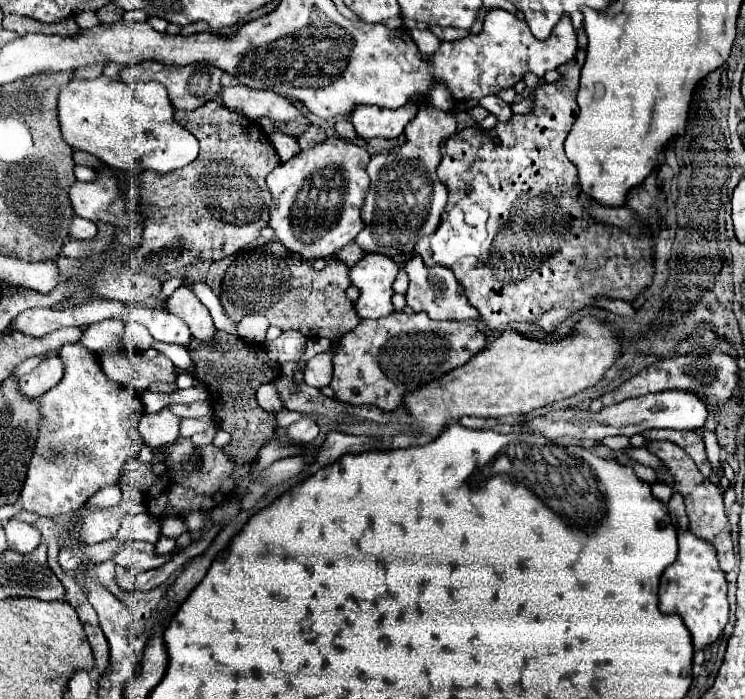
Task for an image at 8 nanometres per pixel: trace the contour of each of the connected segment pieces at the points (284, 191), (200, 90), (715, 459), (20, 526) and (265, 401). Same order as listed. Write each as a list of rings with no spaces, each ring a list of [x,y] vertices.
[[[326,139],[324,143],[300,151],[290,161],[280,163],[272,173],[266,177],[266,185],[272,195],[270,205],[270,221],[268,227],[274,229],[278,241],[294,255],[300,255],[302,259],[330,259],[334,257],[346,243],[350,243],[360,229],[364,229],[364,223],[360,219],[360,209],[364,203],[364,193],[368,191],[368,173],[366,165],[370,161],[370,153],[366,147],[354,145],[344,139]]]
[[[144,61],[144,63],[132,65],[132,67],[124,67],[120,73],[120,79],[126,83],[136,83],[136,81],[158,81],[158,83],[162,83],[168,89],[168,95],[170,95],[174,109],[186,109],[186,111],[194,111],[200,105],[204,105],[206,101],[216,99],[222,91],[220,77],[222,77],[222,71],[212,67],[212,65],[196,63],[190,67],[168,67],[168,65],[162,65],[158,61]]]
[[[705,429],[703,439],[708,460],[712,466],[712,470],[718,475],[720,473],[720,446],[718,444],[716,435],[713,431]]]
[[[8,521],[6,525],[8,549],[18,553],[32,553],[40,545],[40,531],[34,525],[22,521]]]
[[[264,383],[258,387],[258,405],[272,413],[278,413],[282,409],[282,401],[280,401],[280,395],[276,393],[274,383]]]

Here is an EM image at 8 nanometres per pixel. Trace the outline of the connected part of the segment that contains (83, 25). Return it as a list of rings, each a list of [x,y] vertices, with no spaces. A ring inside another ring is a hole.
[[[84,11],[84,13],[80,13],[80,15],[76,17],[76,23],[78,23],[80,29],[90,29],[92,25],[98,25],[100,21],[98,21],[98,17],[96,17],[92,11]]]

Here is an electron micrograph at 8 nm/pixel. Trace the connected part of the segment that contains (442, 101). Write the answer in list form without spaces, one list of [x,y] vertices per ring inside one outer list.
[[[438,83],[430,93],[428,93],[428,103],[430,105],[434,105],[436,109],[442,109],[442,111],[448,111],[448,109],[452,109],[454,107],[454,99],[452,99],[452,95],[450,95],[450,91],[446,89],[446,85],[444,83]]]

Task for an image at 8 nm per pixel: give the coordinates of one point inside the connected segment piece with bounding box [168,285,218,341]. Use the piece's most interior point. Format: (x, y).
(184, 303)

